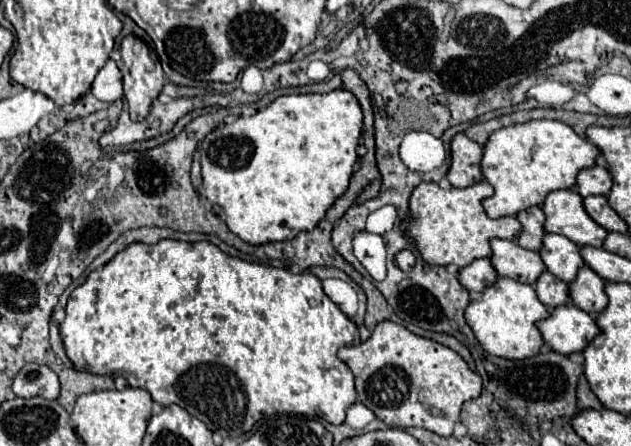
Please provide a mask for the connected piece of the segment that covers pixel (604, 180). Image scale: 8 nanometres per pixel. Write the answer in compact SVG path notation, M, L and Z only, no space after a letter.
M595 165L591 169L583 169L577 175L577 193L581 197L609 195L611 187L613 187L613 179L611 179L611 173L607 171L607 167Z

